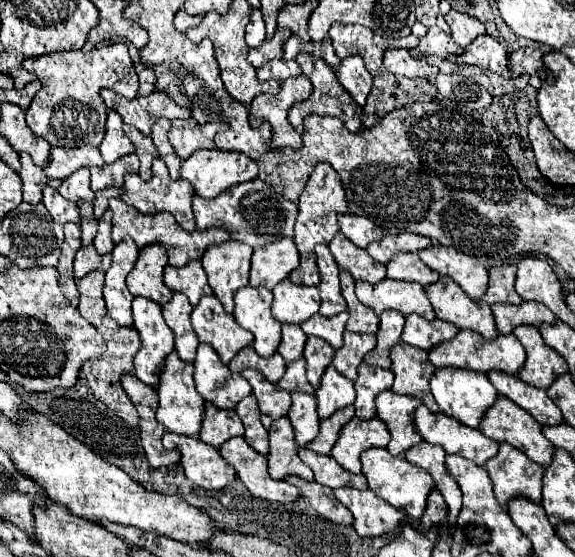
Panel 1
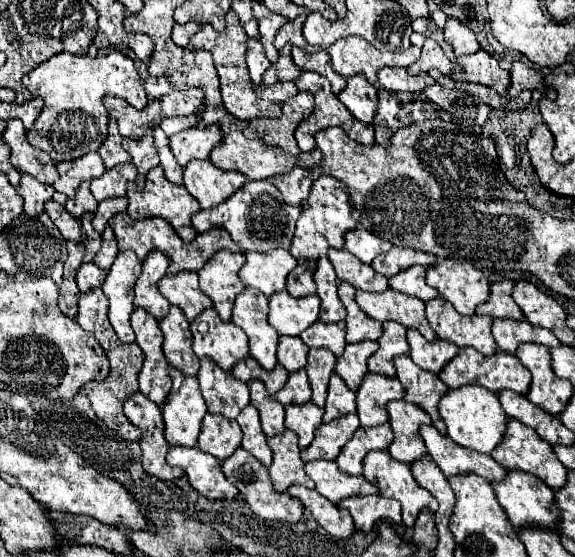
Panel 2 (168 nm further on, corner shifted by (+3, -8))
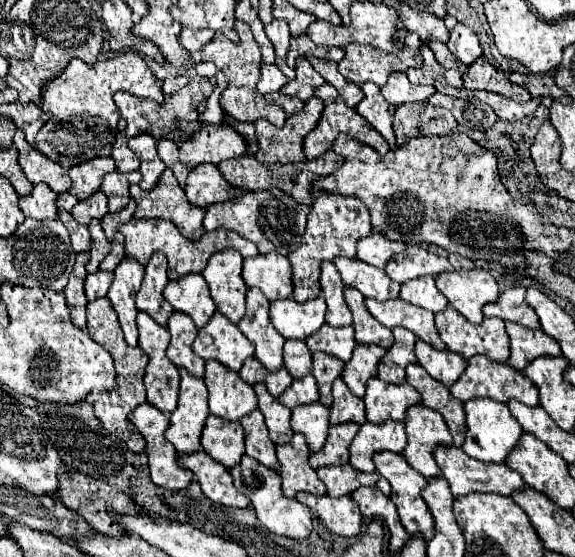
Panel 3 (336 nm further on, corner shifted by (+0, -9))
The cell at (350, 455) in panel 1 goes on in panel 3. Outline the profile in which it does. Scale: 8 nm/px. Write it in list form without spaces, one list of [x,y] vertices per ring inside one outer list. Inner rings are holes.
[[[365,422],[359,428],[359,434],[353,438],[349,448],[349,464],[359,472],[373,472],[373,454],[375,452],[401,452],[405,448],[407,436],[403,422],[383,422],[383,424],[371,424]]]

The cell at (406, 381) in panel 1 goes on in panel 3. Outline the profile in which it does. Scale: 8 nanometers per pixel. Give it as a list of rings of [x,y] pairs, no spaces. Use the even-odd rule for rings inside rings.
[[[419,364],[407,366],[407,384],[411,384],[421,394],[423,404],[427,408],[437,410],[443,416],[443,420],[445,420],[451,436],[453,436],[453,444],[457,448],[461,448],[463,440],[465,440],[463,404],[451,396],[447,386],[443,386],[433,376],[429,376]]]

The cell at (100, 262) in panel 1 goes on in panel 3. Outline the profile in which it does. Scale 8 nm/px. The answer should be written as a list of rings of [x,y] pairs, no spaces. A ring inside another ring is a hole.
[[[93,272],[93,274],[87,274],[85,278],[85,294],[87,294],[87,300],[97,300],[97,298],[103,298],[107,296],[107,290],[113,282],[113,272]]]

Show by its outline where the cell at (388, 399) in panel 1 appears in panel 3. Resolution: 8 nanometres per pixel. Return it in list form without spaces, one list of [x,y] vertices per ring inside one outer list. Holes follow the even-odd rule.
[[[423,404],[411,406],[405,414],[405,432],[407,446],[403,450],[405,460],[425,478],[439,476],[439,466],[433,460],[433,450],[437,444],[453,444],[449,430],[435,410],[429,410]]]

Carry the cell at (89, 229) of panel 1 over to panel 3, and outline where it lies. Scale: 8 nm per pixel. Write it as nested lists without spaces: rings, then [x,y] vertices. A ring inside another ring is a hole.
[[[93,220],[93,222],[89,224],[89,232],[91,232],[91,250],[89,250],[91,260],[89,260],[89,264],[87,264],[87,272],[97,272],[101,260],[109,254],[111,242],[105,238],[99,220]]]

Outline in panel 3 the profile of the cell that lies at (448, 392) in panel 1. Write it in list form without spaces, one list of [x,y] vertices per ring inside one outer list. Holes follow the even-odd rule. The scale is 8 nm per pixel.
[[[473,398],[463,406],[465,406],[465,420],[467,420],[463,452],[481,462],[503,464],[505,456],[509,454],[509,450],[513,450],[513,446],[519,440],[519,434],[523,432],[521,426],[517,426],[517,420],[509,414],[507,404],[495,402],[491,398]]]

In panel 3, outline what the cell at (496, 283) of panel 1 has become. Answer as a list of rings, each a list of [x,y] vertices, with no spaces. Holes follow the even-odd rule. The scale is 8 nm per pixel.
[[[509,288],[499,298],[483,308],[485,316],[495,316],[503,320],[511,320],[517,324],[523,324],[527,328],[539,328],[539,318],[537,314],[529,308],[525,302],[525,288]]]

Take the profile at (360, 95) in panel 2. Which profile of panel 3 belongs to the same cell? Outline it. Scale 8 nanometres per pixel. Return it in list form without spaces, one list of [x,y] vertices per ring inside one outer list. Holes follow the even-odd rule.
[[[365,82],[361,86],[363,90],[363,100],[355,106],[357,114],[361,114],[383,138],[387,138],[389,146],[395,150],[397,144],[393,142],[393,126],[391,126],[391,116],[393,116],[393,104],[385,102],[385,98],[379,92],[379,86],[373,82]]]

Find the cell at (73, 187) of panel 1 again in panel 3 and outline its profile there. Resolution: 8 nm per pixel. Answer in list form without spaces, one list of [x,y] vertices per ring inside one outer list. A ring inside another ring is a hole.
[[[97,190],[95,194],[91,194],[89,198],[85,200],[79,200],[73,210],[71,210],[71,216],[81,222],[81,224],[89,224],[93,218],[103,218],[107,214],[107,198],[101,190]]]

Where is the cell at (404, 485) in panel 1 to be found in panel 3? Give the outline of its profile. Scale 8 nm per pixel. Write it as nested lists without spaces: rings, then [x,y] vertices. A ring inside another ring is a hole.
[[[379,452],[379,454],[373,456],[373,462],[375,462],[375,470],[381,476],[385,476],[391,484],[391,500],[397,506],[397,512],[399,512],[399,518],[401,518],[401,524],[405,526],[405,530],[409,534],[421,532],[427,540],[431,540],[433,534],[435,534],[435,520],[429,514],[429,508],[427,508],[425,500],[421,498],[421,490],[425,488],[427,480],[417,470],[413,470],[401,454],[395,454],[395,452]]]

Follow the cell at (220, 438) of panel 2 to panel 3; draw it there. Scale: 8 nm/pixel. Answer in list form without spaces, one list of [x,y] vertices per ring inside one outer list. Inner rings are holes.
[[[209,416],[201,434],[203,450],[221,462],[225,468],[233,468],[245,454],[243,428],[239,422],[229,422],[219,416]]]

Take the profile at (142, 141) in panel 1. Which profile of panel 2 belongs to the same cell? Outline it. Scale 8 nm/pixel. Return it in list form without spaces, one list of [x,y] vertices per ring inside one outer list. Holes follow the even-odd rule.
[[[148,129],[144,133],[144,137],[140,139],[124,139],[124,149],[132,155],[132,163],[138,169],[138,177],[136,177],[136,185],[138,189],[142,189],[146,173],[158,165],[158,153],[154,149],[154,137],[152,137],[152,129]]]

